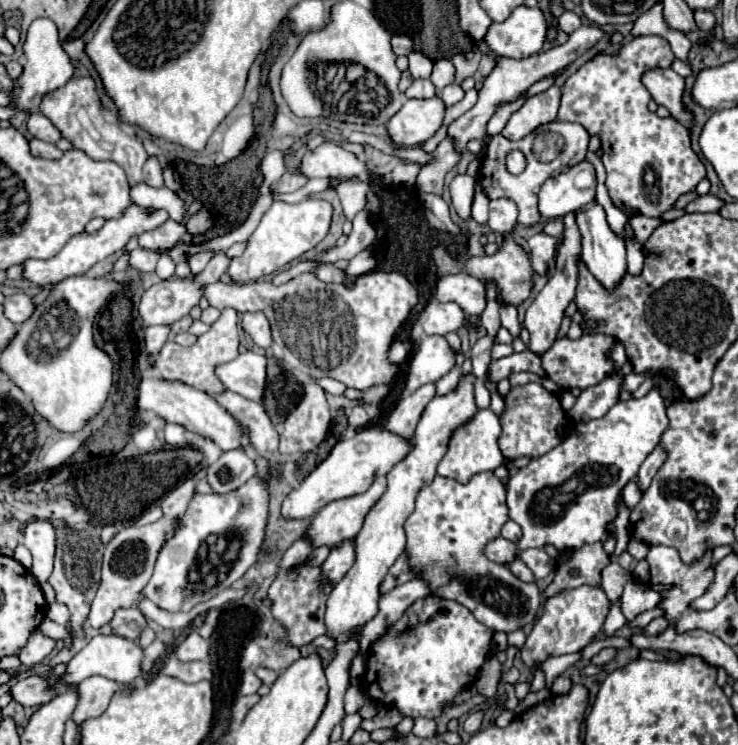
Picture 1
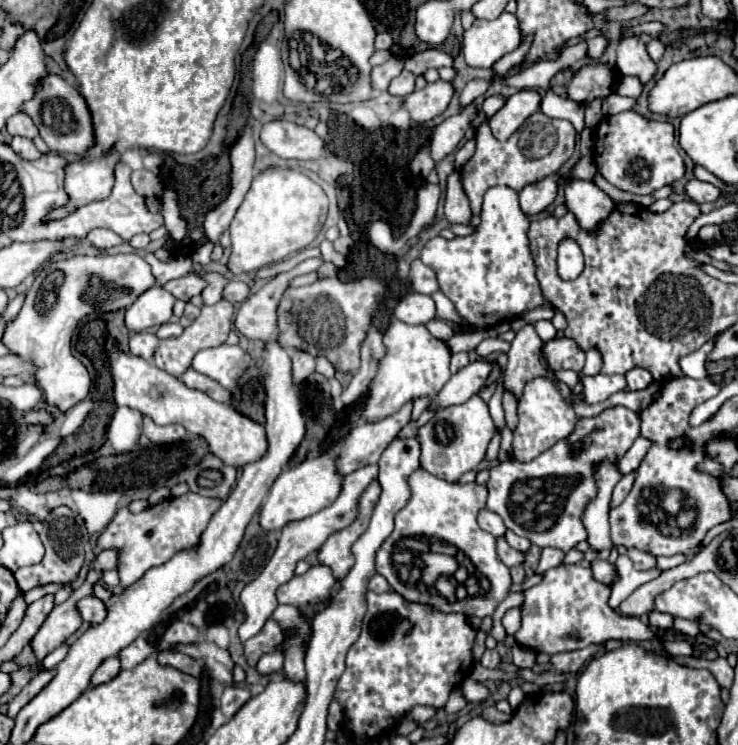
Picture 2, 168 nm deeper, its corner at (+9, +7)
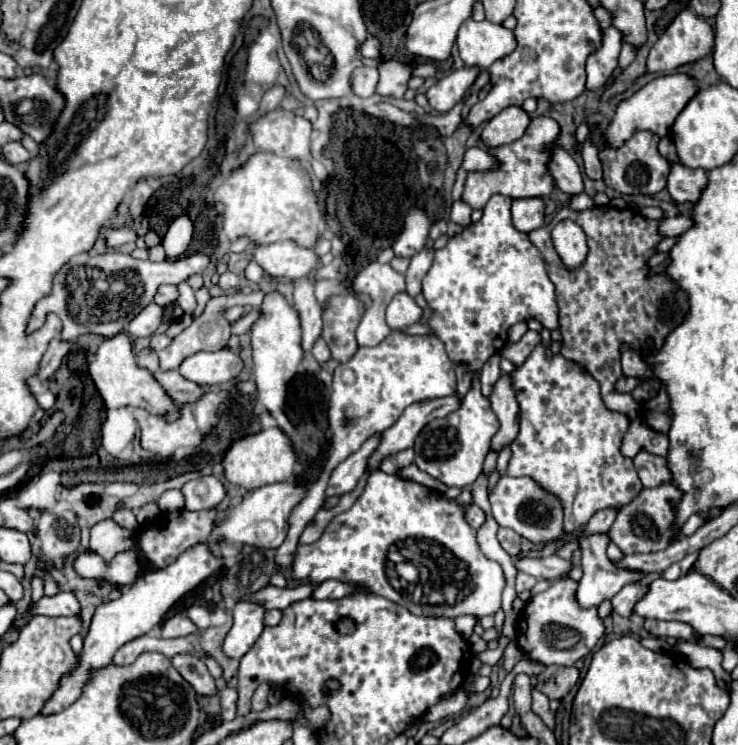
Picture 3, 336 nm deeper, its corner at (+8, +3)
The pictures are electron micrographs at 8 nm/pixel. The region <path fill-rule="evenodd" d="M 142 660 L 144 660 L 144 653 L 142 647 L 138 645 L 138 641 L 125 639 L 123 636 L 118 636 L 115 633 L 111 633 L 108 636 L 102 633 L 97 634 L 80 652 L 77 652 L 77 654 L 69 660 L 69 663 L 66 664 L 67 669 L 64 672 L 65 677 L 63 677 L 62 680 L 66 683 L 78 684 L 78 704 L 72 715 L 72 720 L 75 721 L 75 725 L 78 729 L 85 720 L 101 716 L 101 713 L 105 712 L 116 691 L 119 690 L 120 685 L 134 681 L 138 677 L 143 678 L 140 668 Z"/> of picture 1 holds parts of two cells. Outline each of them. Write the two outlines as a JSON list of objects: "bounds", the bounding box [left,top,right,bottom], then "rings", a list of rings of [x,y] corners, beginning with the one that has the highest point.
[{"bounds":[63,633,144,685],"rings":[[[111,633],[108,636],[105,634],[97,634],[87,645],[77,652],[69,660],[64,672],[63,682],[80,684],[81,681],[89,679],[91,676],[103,676],[108,680],[113,680],[118,685],[123,685],[134,681],[138,677],[143,678],[140,664],[144,660],[142,647],[138,645],[138,641],[133,641]]]},{"bounds":[72,676,119,729],"rings":[[[91,676],[78,684],[78,704],[73,711],[72,720],[79,729],[85,720],[101,716],[109,707],[111,699],[119,690],[118,683],[103,676]]]}]

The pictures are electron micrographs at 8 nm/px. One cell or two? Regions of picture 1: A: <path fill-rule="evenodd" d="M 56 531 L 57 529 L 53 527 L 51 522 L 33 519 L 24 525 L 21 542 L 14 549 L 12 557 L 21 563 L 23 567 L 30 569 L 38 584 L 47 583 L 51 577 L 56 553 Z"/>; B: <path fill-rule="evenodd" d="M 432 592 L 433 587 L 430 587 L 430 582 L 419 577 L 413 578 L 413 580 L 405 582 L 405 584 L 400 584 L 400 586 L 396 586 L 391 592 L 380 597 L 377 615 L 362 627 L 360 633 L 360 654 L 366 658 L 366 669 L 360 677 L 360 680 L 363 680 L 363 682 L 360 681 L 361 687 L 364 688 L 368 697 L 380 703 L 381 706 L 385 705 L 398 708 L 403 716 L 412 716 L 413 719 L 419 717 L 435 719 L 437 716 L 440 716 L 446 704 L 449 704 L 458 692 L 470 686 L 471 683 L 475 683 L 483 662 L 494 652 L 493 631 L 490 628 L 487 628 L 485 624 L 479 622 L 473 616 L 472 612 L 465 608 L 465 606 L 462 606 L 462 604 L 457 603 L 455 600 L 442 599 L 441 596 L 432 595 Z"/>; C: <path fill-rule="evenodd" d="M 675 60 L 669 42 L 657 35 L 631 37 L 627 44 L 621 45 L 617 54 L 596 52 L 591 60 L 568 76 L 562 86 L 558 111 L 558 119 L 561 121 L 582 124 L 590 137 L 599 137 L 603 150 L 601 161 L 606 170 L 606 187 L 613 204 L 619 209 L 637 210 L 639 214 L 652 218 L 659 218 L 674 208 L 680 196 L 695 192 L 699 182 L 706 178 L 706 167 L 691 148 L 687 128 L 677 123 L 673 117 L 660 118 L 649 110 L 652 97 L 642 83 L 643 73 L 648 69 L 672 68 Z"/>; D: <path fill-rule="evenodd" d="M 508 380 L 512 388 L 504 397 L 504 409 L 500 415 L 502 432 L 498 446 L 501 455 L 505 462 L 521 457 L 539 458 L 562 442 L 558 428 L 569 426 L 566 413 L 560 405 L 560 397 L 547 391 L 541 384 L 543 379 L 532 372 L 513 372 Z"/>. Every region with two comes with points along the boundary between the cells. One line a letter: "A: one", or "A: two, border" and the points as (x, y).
A: two, border (21, 542), (31, 557), (30, 568)
B: two, border (431, 595), (429, 594), (415, 600), (384, 634), (371, 645), (367, 659)
C: one
D: two, border (540, 383), (527, 382), (523, 385), (515, 385), (512, 388)

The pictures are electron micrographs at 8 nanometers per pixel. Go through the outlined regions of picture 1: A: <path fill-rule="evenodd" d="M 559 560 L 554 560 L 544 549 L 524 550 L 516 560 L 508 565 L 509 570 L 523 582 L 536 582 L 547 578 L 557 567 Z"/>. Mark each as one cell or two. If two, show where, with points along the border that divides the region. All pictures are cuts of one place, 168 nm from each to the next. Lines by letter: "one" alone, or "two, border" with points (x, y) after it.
A: two, border (518, 556), (528, 568), (536, 579)

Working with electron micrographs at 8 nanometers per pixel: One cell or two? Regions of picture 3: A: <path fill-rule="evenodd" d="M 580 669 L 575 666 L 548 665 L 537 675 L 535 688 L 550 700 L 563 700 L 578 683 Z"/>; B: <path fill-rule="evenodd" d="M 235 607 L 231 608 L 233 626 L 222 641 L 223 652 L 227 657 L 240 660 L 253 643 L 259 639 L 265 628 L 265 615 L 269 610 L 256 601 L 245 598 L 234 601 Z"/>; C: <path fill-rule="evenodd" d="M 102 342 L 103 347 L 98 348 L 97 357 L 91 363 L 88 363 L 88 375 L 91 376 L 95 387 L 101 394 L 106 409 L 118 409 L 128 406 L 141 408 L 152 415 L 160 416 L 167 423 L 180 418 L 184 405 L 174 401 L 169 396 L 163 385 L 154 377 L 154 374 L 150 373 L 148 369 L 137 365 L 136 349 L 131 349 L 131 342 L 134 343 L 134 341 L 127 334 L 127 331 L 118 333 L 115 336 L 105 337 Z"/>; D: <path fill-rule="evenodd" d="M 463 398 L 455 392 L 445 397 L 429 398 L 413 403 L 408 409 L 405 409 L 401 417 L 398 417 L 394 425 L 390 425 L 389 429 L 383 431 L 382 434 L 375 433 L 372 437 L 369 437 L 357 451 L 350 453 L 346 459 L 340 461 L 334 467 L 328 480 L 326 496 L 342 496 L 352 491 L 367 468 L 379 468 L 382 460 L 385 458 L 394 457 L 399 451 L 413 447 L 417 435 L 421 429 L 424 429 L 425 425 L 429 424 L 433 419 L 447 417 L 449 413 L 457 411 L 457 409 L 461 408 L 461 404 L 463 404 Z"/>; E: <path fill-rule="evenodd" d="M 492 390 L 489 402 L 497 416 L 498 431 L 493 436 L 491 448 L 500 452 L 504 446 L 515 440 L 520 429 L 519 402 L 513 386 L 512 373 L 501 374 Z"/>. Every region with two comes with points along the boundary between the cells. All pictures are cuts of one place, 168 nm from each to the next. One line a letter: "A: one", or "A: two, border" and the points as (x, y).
A: one
B: one
C: one
D: two, border (382, 434), (378, 446), (368, 458), (368, 467)
E: one

